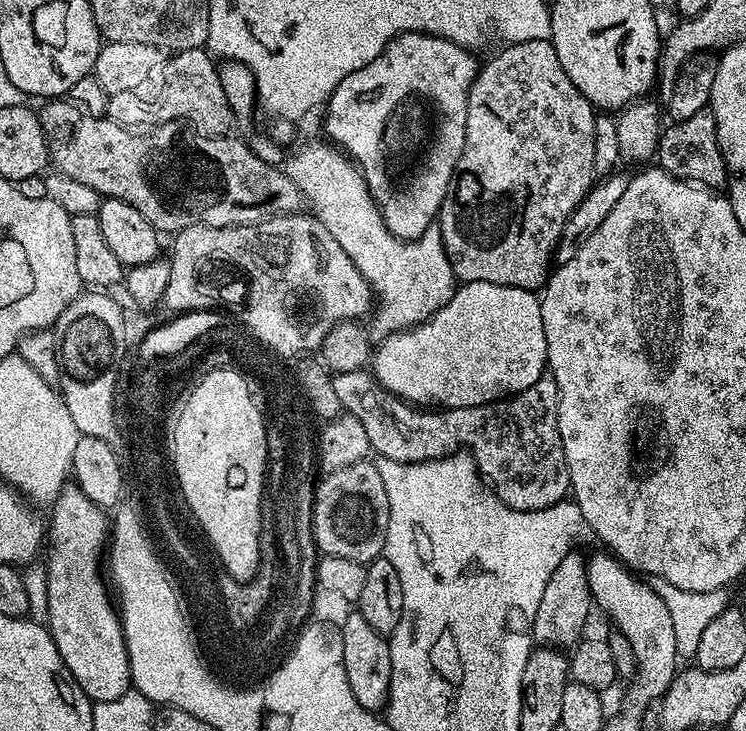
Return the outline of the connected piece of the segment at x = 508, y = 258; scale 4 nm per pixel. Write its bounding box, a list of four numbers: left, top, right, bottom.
[438,40,598,290]

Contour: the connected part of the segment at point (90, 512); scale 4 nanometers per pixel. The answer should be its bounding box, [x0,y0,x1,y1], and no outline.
[46,482,132,702]

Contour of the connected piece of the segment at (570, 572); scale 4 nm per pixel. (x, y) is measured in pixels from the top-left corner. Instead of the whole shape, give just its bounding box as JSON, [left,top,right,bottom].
[530,550,594,649]

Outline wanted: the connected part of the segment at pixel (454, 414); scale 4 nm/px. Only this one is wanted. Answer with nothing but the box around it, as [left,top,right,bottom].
[332,370,569,512]

